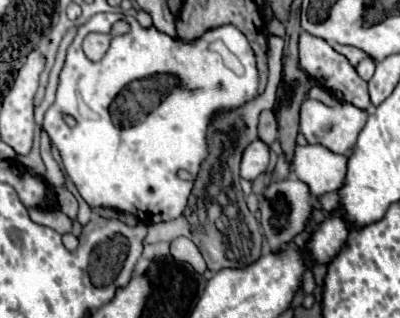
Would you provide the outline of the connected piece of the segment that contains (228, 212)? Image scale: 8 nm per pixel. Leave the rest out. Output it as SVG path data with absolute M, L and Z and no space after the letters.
M269 38L269 84L265 92L247 104L215 114L207 130L209 156L203 160L197 178L193 180L193 192L183 214L171 222L159 222L149 226L147 242L171 240L171 234L191 238L201 250L207 268L217 272L221 268L245 268L263 254L263 234L255 216L247 210L241 186L239 186L239 164L243 150L257 140L257 116L261 110L275 104L275 92L281 82L281 56L283 40Z

